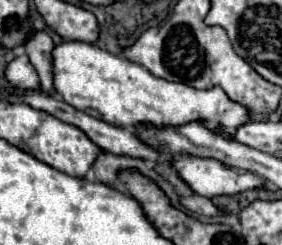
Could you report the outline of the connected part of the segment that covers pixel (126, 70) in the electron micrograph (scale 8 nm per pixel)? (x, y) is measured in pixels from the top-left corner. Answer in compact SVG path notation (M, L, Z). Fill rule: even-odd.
M61 42L53 48L53 88L73 108L87 112L93 118L115 126L135 126L151 122L157 128L181 126L191 120L201 120L207 128L233 140L237 126L249 122L247 108L227 100L221 88L197 90L179 82L167 82L153 76L141 64L119 58L93 44Z

